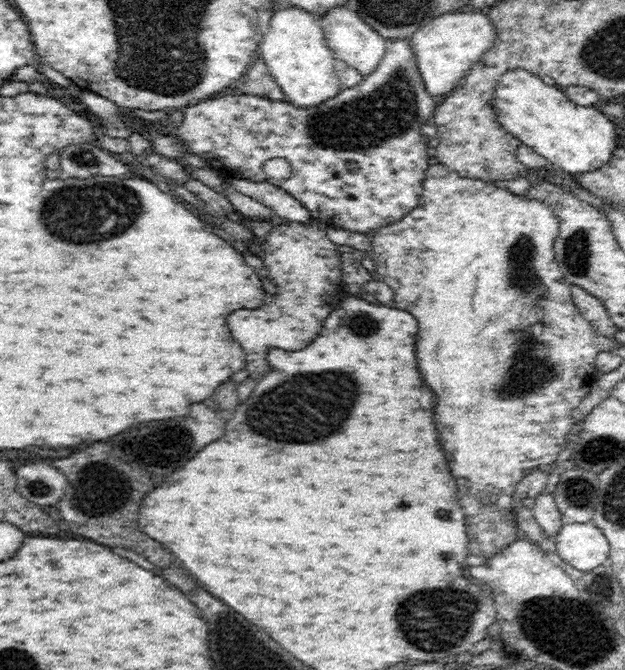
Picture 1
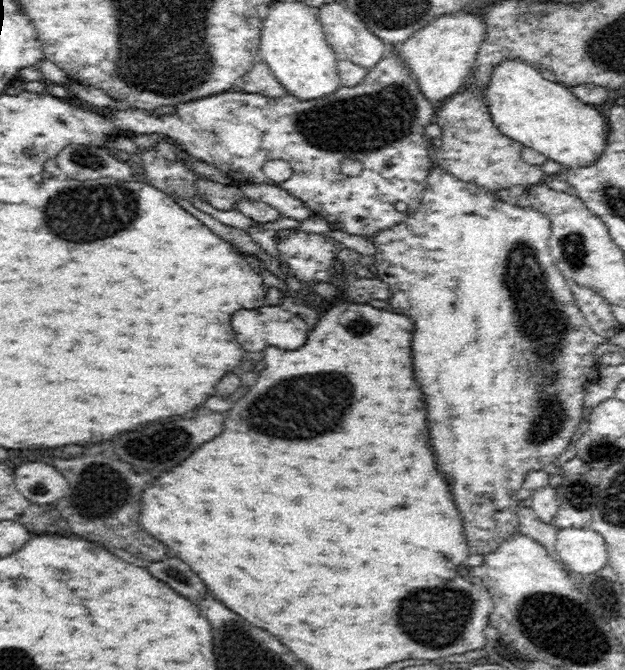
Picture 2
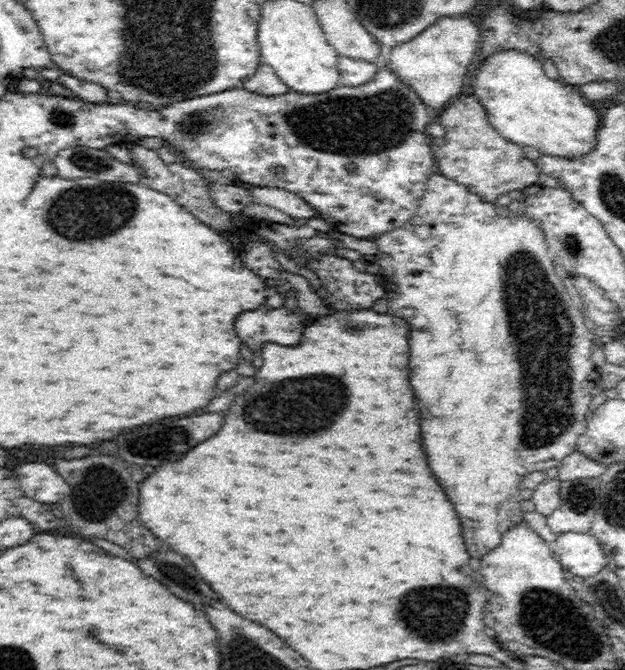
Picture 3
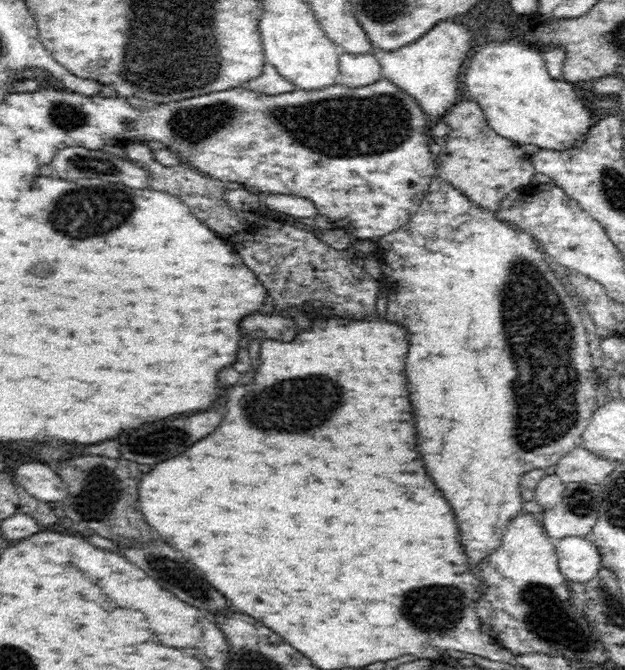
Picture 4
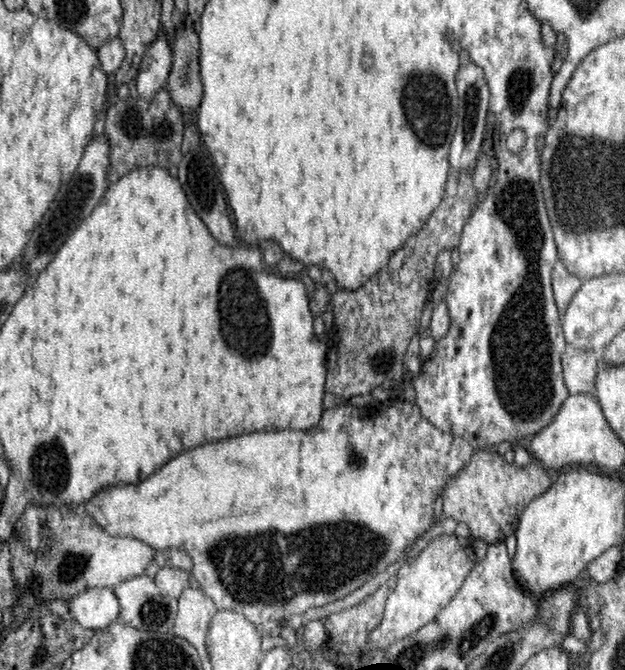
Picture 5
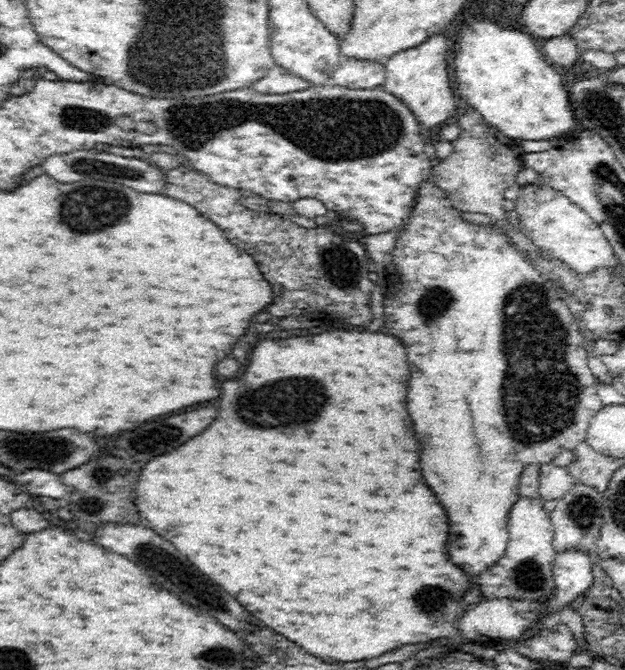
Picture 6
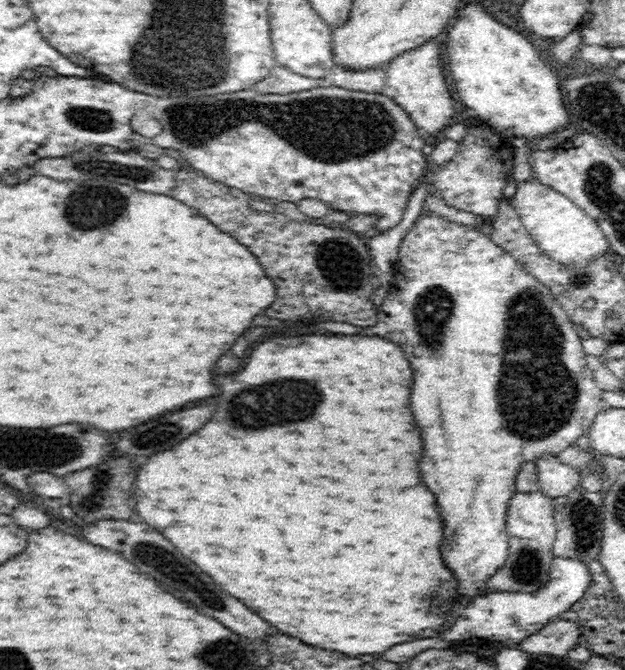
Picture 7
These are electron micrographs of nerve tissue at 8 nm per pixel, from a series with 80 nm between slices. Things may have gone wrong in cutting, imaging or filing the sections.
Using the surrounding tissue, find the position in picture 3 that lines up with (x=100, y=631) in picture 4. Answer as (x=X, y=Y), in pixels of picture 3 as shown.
(x=100, y=631)

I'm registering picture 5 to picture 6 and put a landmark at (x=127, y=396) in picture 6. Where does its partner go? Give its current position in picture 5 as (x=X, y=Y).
(x=243, y=152)

